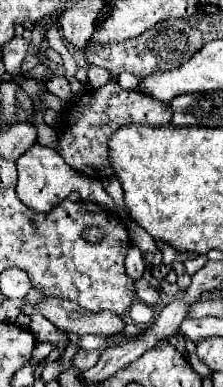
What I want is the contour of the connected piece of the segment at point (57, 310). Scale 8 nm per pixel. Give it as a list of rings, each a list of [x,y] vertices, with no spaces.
[[[43,297],[37,306],[25,303],[21,312],[29,316],[39,312],[59,329],[67,331],[67,335],[71,335],[69,347],[57,359],[57,363],[63,367],[73,365],[73,357],[79,351],[77,341],[81,335],[117,335],[125,327],[125,321],[121,317],[113,317],[113,313],[85,313],[85,309],[77,307],[77,303],[57,297]]]

